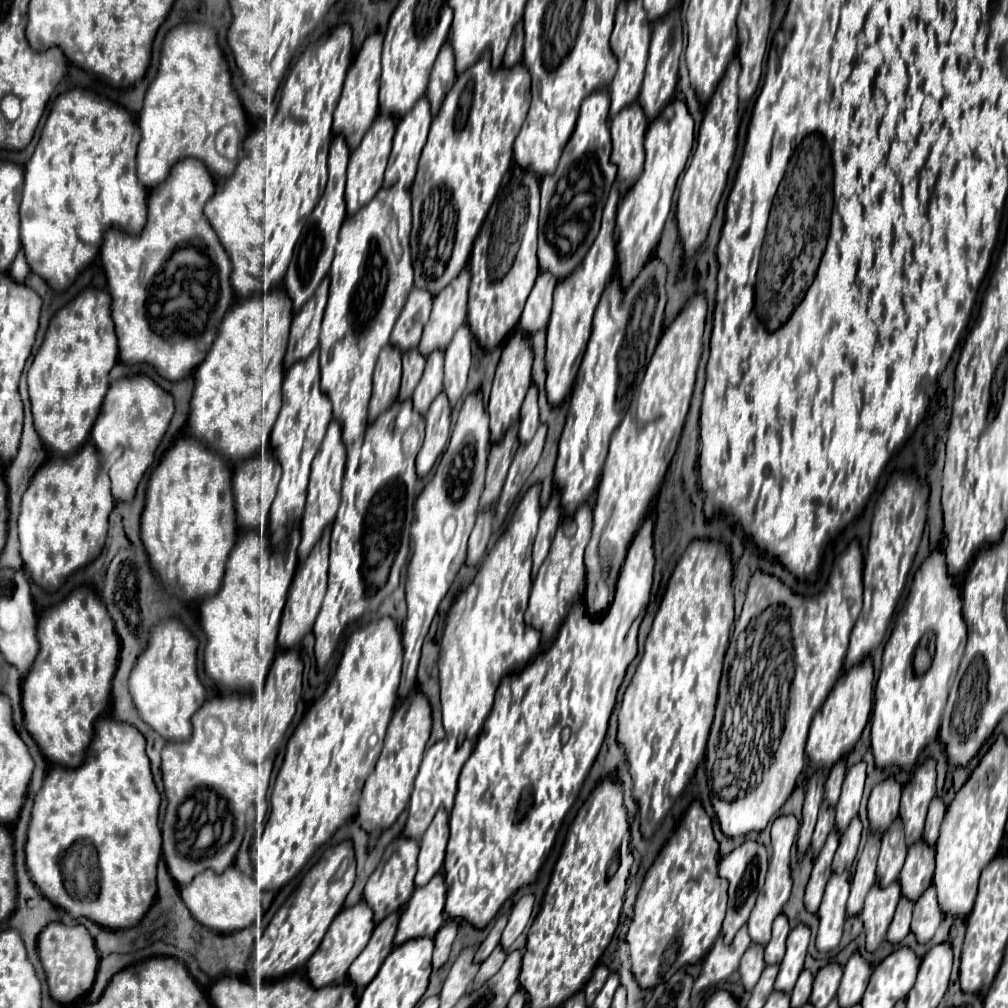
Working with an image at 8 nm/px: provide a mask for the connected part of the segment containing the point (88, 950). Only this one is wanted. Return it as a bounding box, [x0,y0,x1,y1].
[38,921,100,1003]

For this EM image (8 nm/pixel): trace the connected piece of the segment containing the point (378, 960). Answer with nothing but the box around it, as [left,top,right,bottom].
[348,911,400,987]

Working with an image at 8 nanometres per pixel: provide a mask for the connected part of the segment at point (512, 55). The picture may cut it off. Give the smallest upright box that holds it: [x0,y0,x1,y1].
[504,23,524,67]

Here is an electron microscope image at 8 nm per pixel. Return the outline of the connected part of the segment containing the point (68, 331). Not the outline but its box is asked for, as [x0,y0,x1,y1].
[28,287,118,455]

